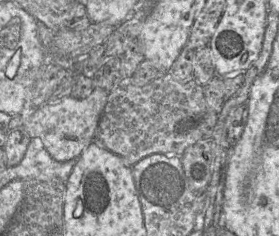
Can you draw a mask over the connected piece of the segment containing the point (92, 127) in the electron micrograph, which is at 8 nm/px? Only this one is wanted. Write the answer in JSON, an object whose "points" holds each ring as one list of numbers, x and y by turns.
{"points":[[95,87,86,98,64,97,55,103,45,103,26,111,23,130,31,137,41,139,50,156,59,162,77,159,95,139,96,129,108,100,109,92]]}

